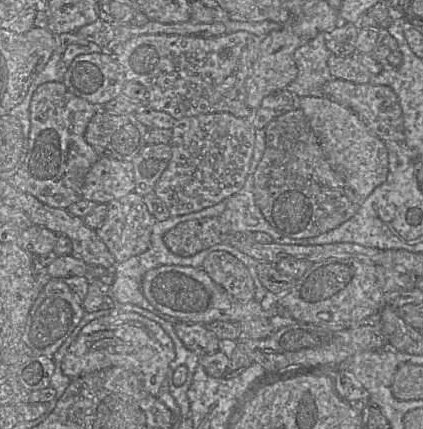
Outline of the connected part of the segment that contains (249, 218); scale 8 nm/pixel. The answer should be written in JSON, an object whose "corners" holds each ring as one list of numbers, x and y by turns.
{"corners":[[256,130,255,143,249,172,243,188,226,199,226,208,220,215,236,234,254,234,257,232,268,234,274,243,285,244,281,236,268,223,261,213,254,196,254,172,264,154,265,131]]}

